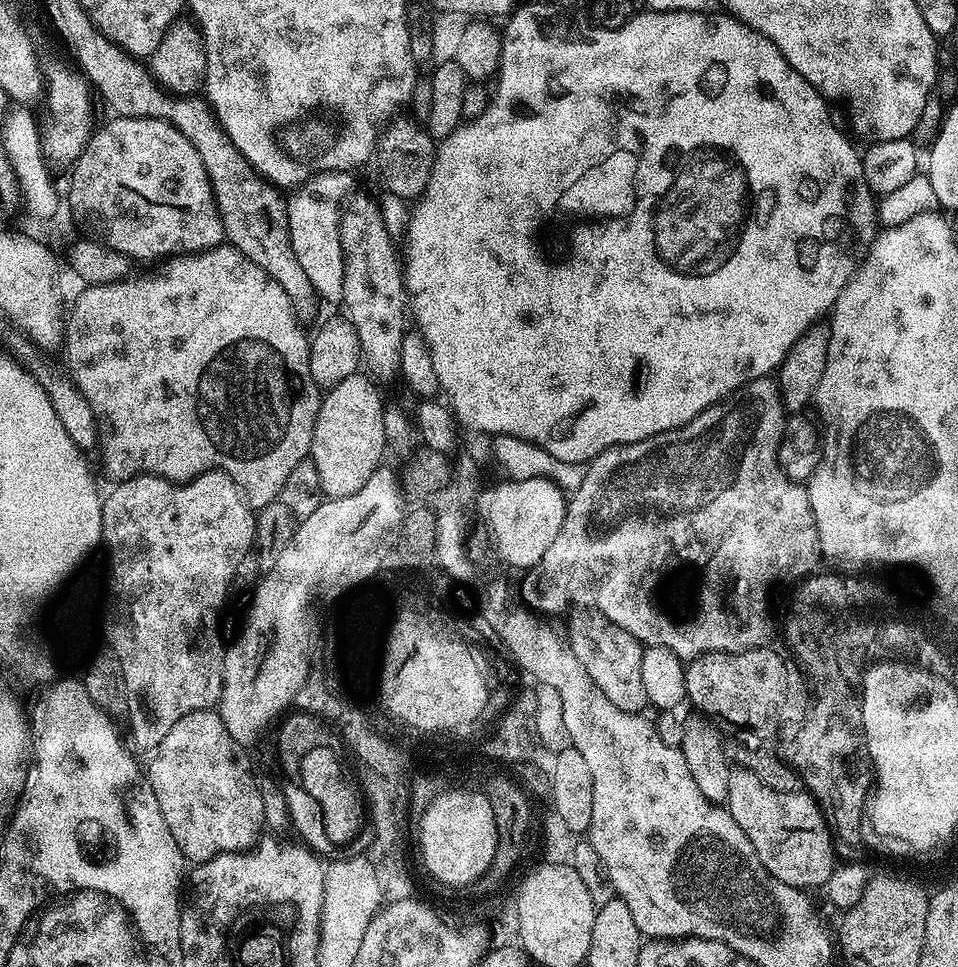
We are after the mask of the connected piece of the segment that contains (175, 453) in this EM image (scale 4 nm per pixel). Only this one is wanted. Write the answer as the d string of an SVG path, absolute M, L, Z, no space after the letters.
M231 246L206 248L203 252L177 254L165 259L145 276L129 275L109 284L90 284L84 293L70 304L66 316L63 351L68 351L67 375L78 386L82 398L90 404L98 429L98 451L104 472L112 482L135 476L160 476L163 480L187 482L204 472L224 472L240 489L249 508L259 510L279 497L286 477L298 462L309 459L312 450L312 427L318 418L322 390L310 374L308 361L309 337L300 330L290 298L285 290L264 269L260 269L246 254Z

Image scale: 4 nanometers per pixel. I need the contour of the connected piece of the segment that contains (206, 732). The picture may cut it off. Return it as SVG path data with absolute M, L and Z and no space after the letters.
M205 710L186 714L182 722L174 722L170 734L155 748L152 765L146 768L146 779L158 798L158 810L178 842L178 850L188 862L203 862L224 852L249 851L261 839L264 807L257 777L252 777L245 745L230 738L230 730L222 722L219 711Z

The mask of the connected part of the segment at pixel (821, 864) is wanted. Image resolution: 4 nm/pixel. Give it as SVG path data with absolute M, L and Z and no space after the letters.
M733 767L730 794L726 801L729 814L742 826L742 834L750 838L754 854L778 882L786 882L801 890L823 889L834 867L832 829L824 821L820 805L806 790L779 792L766 786L750 769Z

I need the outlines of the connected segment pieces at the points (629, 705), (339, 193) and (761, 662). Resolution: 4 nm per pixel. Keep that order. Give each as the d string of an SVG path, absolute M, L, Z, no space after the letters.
M570 624L566 628L568 645L574 650L574 658L586 666L586 674L618 706L618 710L639 713L648 703L646 690L642 687L642 654L645 645L635 640L624 628L612 624Z
M319 172L287 197L290 242L293 243L295 257L325 305L339 305L342 298L344 255L340 246L340 214L349 195L352 178L352 172Z
M772 646L751 648L745 652L707 652L696 660L687 661L684 669L686 678L687 699L697 713L713 721L725 720L744 732L772 732L787 716L796 712L800 699L804 696L804 684L798 677L792 676L788 664L772 649Z

